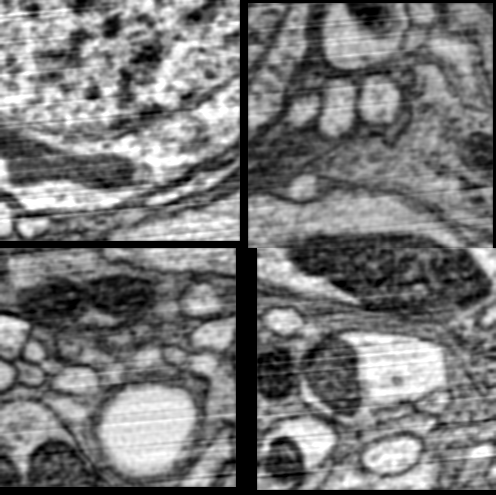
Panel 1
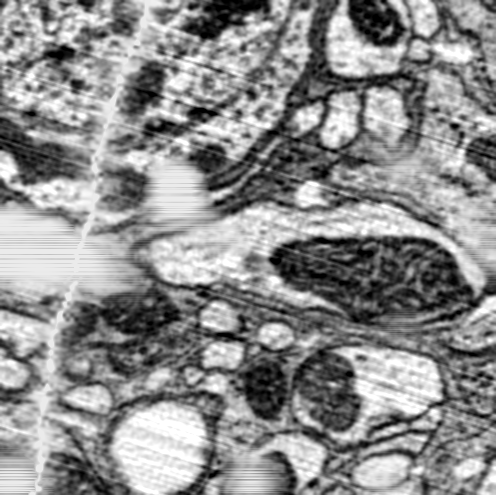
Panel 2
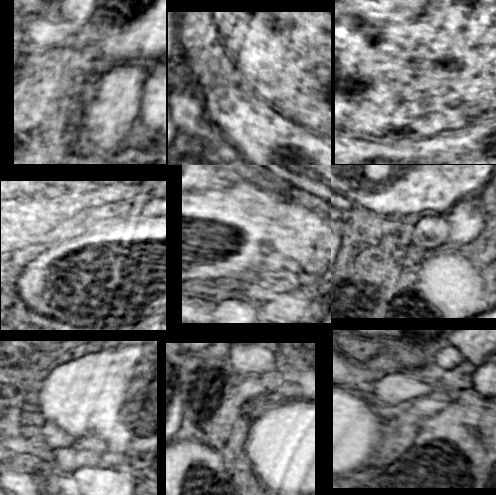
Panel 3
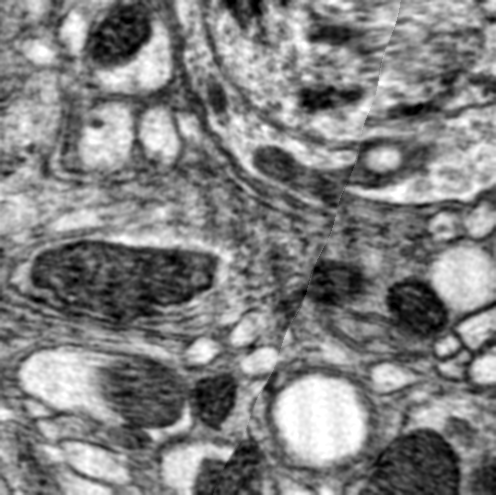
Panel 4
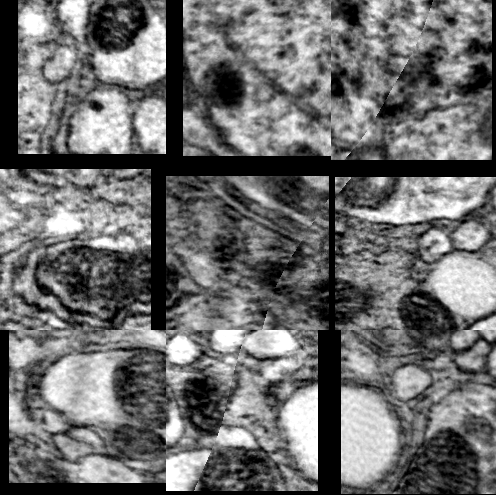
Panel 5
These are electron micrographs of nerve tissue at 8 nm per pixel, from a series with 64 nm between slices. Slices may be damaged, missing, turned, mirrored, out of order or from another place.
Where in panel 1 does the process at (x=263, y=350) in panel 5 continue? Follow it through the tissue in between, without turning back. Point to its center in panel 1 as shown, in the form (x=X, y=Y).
(x=219, y=335)

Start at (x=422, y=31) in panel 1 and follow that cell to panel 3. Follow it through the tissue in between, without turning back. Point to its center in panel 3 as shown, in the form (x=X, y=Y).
(x=86, y=36)

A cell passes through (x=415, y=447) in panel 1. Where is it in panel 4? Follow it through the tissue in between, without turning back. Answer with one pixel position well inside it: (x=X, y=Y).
(x=90, y=460)

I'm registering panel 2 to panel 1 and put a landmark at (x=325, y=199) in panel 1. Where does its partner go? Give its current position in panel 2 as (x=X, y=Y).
(x=326, y=205)

